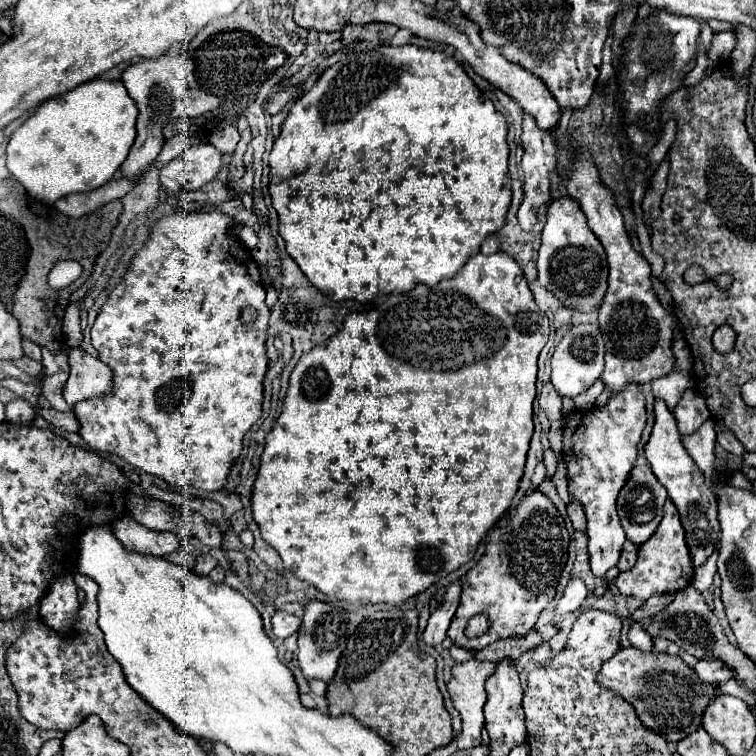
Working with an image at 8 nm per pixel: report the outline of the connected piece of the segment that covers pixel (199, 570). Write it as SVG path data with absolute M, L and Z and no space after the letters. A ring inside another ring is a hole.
M199 556L197 562L195 562L193 572L199 574L199 576L207 576L207 574L211 572L213 566L217 566L217 560L213 560L213 558L205 558L205 556Z

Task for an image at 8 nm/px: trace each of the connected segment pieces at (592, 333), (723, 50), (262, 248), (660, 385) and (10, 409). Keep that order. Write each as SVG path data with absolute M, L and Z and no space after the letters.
M579 324L573 326L559 346L555 348L555 354L551 358L551 384L563 398L575 398L577 394L585 392L589 386L595 384L595 380L603 374L603 338L601 330L595 324Z
M719 32L713 36L713 46L711 50L707 52L707 56L713 60L713 62L719 62L719 60L729 60L731 52L735 50L737 46L737 36L735 32Z
M259 220L261 224L261 232L259 232L259 244L251 250L251 256L259 262L259 264L271 264L279 270L279 254L275 252L275 240L269 234L269 226L267 220Z
M671 372L671 374L651 382L653 394L657 398L663 398L671 410L673 410L675 402L681 398L681 394L691 386L693 386L693 382L691 382L691 374L689 372L679 372L679 374Z
M15 398L7 404L7 420L15 422L15 424L29 424L35 418L33 414L33 406L23 400L23 398Z

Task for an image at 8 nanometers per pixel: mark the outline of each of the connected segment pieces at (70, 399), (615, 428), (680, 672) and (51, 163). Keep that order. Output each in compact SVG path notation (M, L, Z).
M67 348L67 362L71 372L63 396L69 406L113 392L113 372L101 360L89 356L81 348Z
M627 386L623 394L609 398L603 408L591 408L585 412L577 410L565 418L563 460L567 466L569 492L585 506L591 570L599 578L603 578L609 568L617 566L621 556L625 532L619 524L615 500L635 466L637 444L645 428L645 420L645 398L639 386Z
M635 646L619 650L613 658L609 658L599 674L597 682L601 688L617 692L623 700L627 700L643 726L661 734L669 744L679 742L681 738L693 734L701 726L701 716L711 698L717 696L715 686L703 686L691 668L679 658L661 652L643 652Z
M91 80L79 84L77 88L41 104L37 112L11 134L7 144L7 168L35 200L45 204L53 204L67 194L95 190L103 186L127 160L137 136L135 120L137 104L119 80Z

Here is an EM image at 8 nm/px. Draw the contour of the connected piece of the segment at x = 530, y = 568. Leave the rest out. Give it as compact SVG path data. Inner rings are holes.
M529 490L527 498L521 498L519 506L513 508L511 514L505 514L499 524L489 530L485 554L461 578L459 608L451 620L447 636L467 650L481 650L495 640L523 636L535 626L539 612L555 596L567 556L569 532L563 516L541 490ZM477 614L485 614L491 628L477 638L467 638L465 626Z

